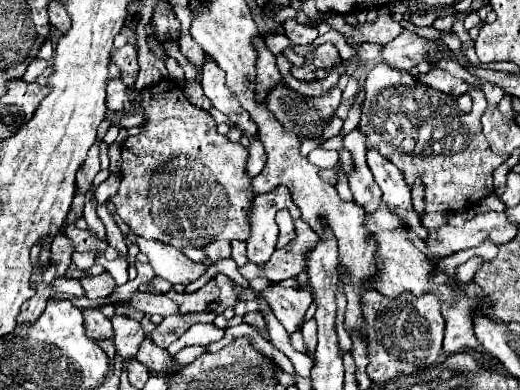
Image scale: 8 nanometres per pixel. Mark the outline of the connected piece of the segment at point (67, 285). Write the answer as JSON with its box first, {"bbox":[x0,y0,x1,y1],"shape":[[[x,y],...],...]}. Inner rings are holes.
{"bbox":[49,276,85,298],"shape":[[[59,276],[59,278],[55,278],[49,286],[53,288],[53,292],[63,292],[63,294],[69,294],[69,296],[73,296],[73,298],[85,298],[85,290],[83,290],[81,282],[75,280],[75,278]]]}

